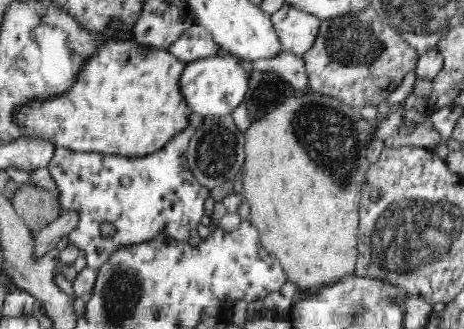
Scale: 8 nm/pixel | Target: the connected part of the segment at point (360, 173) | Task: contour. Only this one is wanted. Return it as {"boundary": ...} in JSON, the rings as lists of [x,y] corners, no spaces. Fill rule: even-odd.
{"boundary":[[[309,90],[298,92],[295,96],[286,98],[281,106],[275,108],[267,116],[261,116],[252,122],[243,138],[245,140],[244,154],[246,155],[243,166],[243,192],[251,211],[248,221],[258,230],[263,248],[281,263],[286,279],[299,288],[299,292],[311,295],[325,286],[333,286],[333,284],[343,281],[343,278],[355,275],[359,254],[357,250],[358,211],[363,194],[363,183],[371,163],[366,156],[367,146],[373,138],[371,122],[363,119],[358,109],[348,106],[338,99]]]}

